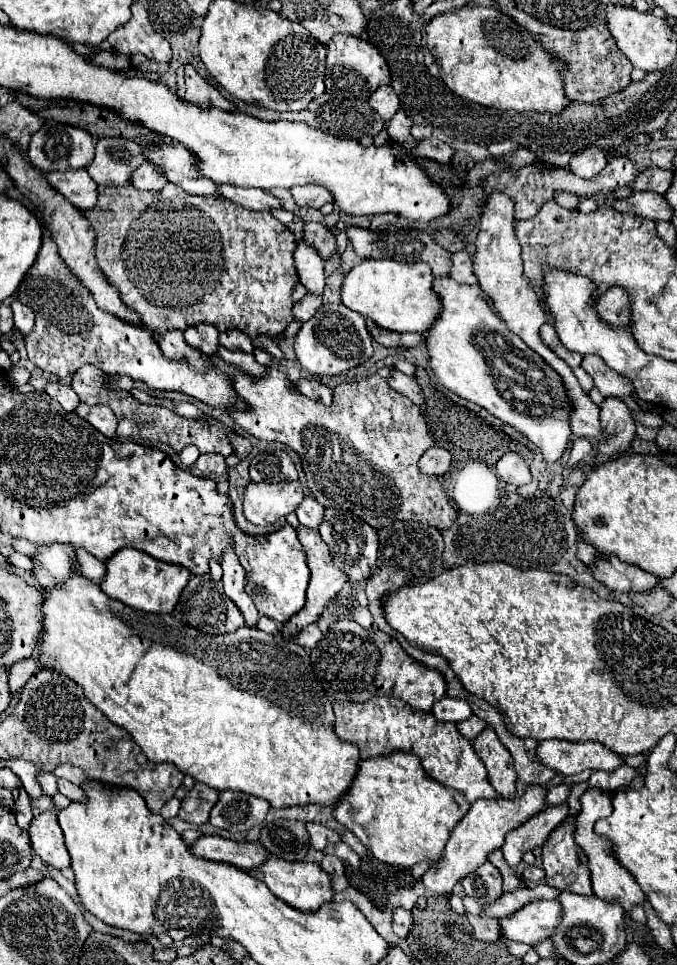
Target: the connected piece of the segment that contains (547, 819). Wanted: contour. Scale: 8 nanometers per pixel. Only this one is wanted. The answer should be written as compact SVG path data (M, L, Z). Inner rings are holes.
M566 804L550 806L550 808L542 810L540 814L532 816L530 820L526 820L516 830L508 832L504 838L504 844L500 848L508 866L514 868L516 864L522 862L524 852L542 846L544 838L548 838L548 834L566 818L566 814L568 814Z

